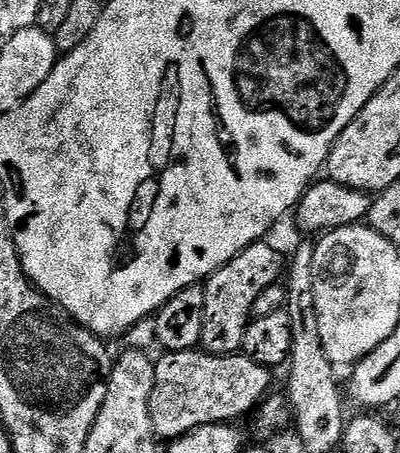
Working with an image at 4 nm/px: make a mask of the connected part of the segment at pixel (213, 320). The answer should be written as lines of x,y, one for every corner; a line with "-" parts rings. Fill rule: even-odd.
268,240
255,242
246,247
241,254
234,256
234,260
230,260
221,270
215,270
211,278
203,283
204,319
199,345
207,353
218,356
241,353
240,345
246,336
246,328
254,317
257,300
268,288
277,285
281,254
281,251
277,250

